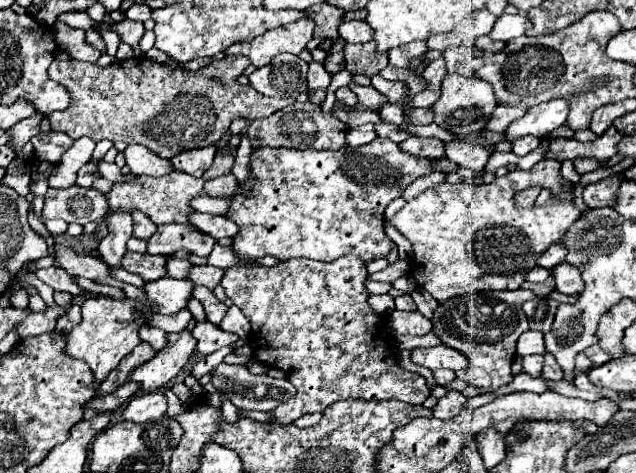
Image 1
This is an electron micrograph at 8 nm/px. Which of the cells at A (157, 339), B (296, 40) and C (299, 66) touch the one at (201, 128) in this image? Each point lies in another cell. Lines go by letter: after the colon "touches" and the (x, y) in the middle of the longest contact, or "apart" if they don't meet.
A: apart
B: touches (240, 55)
C: touches (267, 95)

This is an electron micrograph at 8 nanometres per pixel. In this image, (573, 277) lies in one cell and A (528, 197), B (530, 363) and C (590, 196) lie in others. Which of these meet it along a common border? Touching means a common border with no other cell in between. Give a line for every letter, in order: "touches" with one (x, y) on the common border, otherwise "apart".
A: apart
B: apart
C: apart

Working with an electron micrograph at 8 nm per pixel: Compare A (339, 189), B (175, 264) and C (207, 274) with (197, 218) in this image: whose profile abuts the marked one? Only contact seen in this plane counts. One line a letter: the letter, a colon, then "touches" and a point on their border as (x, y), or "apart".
A: touches (233, 222)
B: apart
C: apart

